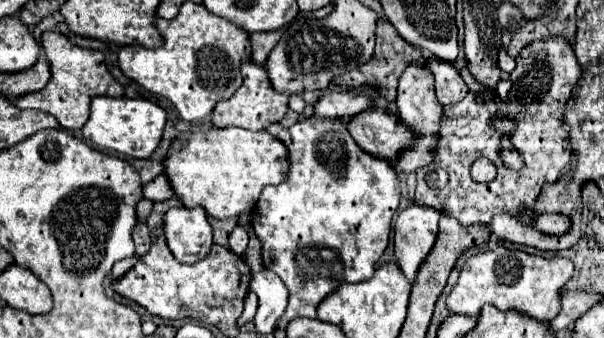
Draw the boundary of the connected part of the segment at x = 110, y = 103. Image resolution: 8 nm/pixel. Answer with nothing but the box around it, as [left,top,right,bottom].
[83,96,165,158]

